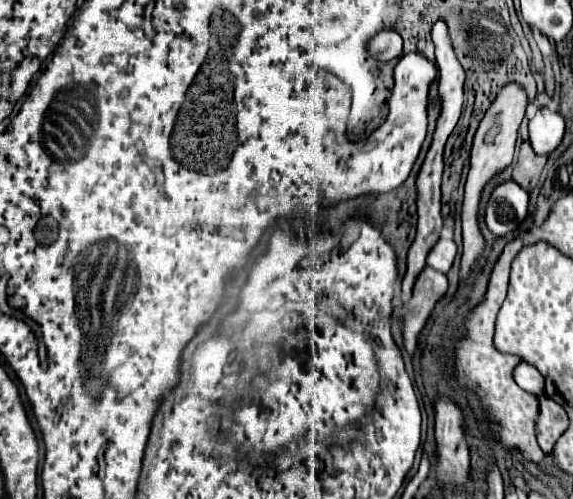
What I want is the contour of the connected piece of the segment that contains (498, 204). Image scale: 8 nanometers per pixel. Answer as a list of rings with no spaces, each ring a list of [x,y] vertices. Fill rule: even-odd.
[[[508,181],[496,187],[486,207],[486,225],[494,237],[504,237],[516,231],[528,217],[528,203],[528,191],[524,191],[518,183]]]

